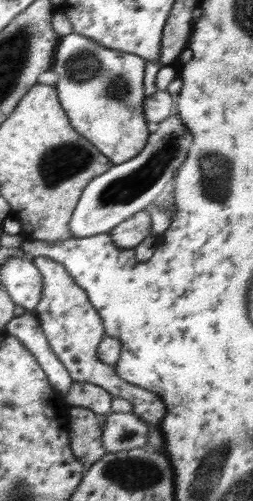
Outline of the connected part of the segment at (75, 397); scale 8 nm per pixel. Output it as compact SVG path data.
M74 381L64 397L67 409L83 406L94 411L100 417L112 411L111 398L112 395L105 389L88 381Z

